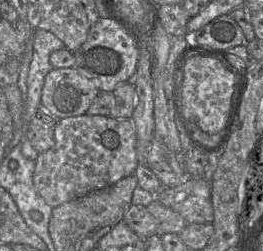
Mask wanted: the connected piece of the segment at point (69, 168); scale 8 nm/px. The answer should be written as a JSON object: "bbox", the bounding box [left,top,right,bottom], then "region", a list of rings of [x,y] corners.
{"bbox":[33,114,139,208],"region":[[[88,114],[63,118],[57,122],[54,137],[54,146],[38,154],[33,173],[37,193],[52,208],[133,175],[139,164],[131,119]]]}

